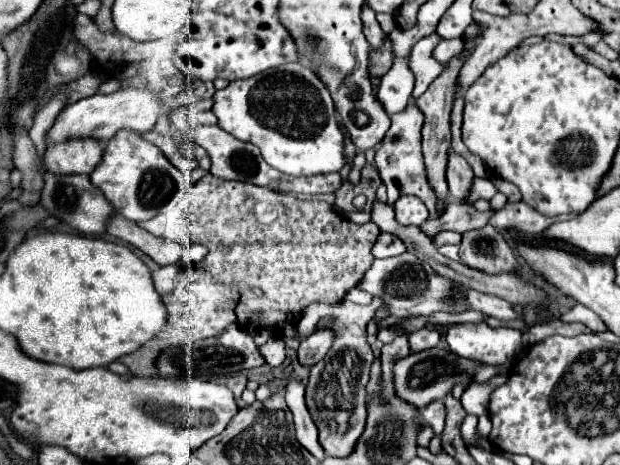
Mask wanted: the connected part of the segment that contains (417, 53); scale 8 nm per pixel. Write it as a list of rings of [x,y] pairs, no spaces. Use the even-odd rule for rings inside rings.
[[[431,34],[427,38],[421,38],[413,48],[409,56],[409,70],[415,74],[415,88],[413,88],[413,98],[419,98],[427,86],[433,82],[443,72],[443,64],[433,60],[431,52],[439,44],[439,36]]]

